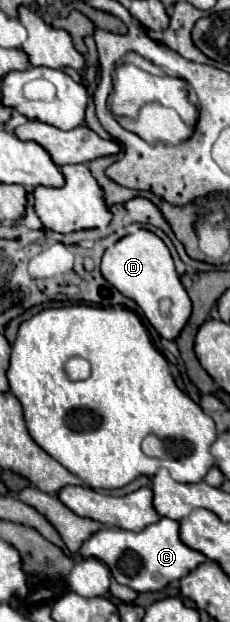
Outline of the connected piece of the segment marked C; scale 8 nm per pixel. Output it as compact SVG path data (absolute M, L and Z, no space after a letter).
M161 518L159 522L143 528L141 532L101 528L83 542L79 554L83 558L91 556L105 562L119 584L131 586L137 592L161 590L167 584L187 576L193 568L207 560L201 552L191 550L179 540L179 524L169 518Z

